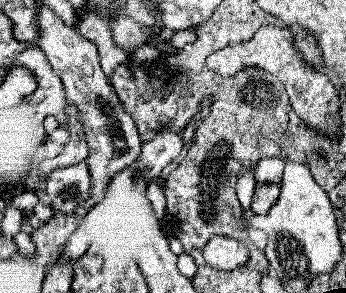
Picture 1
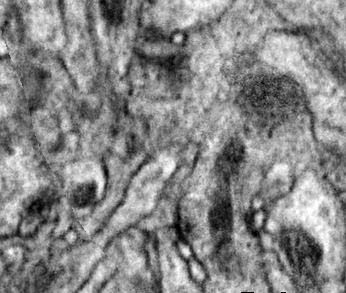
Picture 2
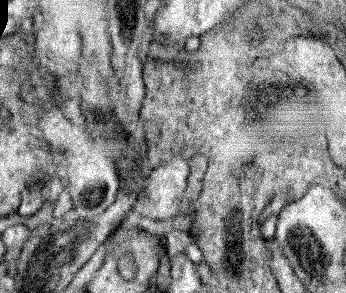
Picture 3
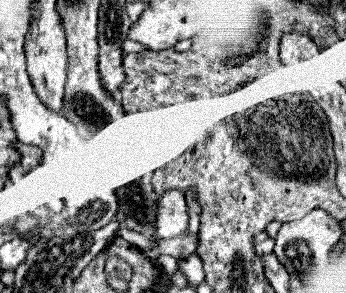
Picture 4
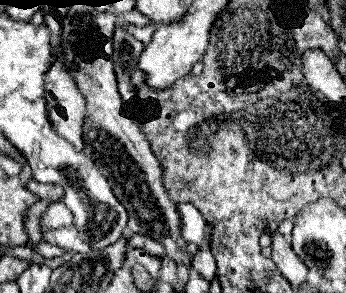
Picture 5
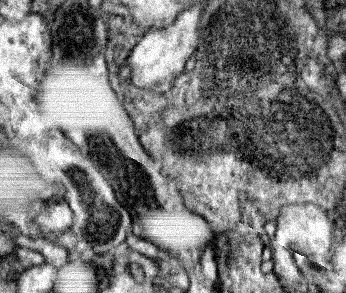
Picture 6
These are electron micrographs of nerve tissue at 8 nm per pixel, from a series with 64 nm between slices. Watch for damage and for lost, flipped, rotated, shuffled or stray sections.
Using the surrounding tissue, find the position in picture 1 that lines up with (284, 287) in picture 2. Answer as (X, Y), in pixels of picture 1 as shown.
(271, 278)

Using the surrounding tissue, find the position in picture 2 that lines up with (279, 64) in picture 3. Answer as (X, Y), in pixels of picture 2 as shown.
(264, 58)

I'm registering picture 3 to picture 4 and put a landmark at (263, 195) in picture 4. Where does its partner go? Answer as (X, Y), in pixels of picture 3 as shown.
(262, 171)

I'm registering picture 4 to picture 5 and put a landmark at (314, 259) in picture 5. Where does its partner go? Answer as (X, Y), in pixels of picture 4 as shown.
(292, 257)

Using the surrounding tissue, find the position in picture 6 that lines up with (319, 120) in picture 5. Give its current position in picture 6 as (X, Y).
(308, 123)

